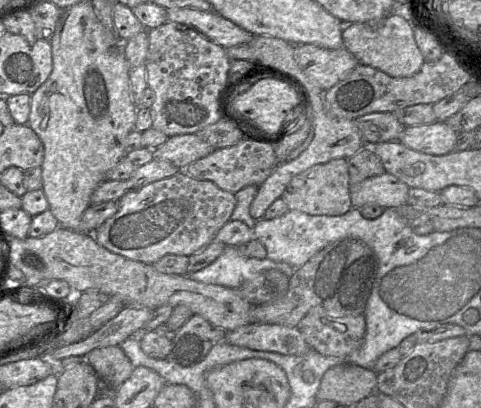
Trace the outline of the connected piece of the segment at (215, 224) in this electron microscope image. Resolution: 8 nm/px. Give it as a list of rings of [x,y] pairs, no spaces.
[[[184,170],[175,175],[125,193],[118,201],[118,210],[92,232],[95,240],[107,250],[128,259],[153,264],[165,255],[191,256],[210,244],[218,231],[231,220],[236,205],[235,195],[222,190],[209,180],[196,180]]]

